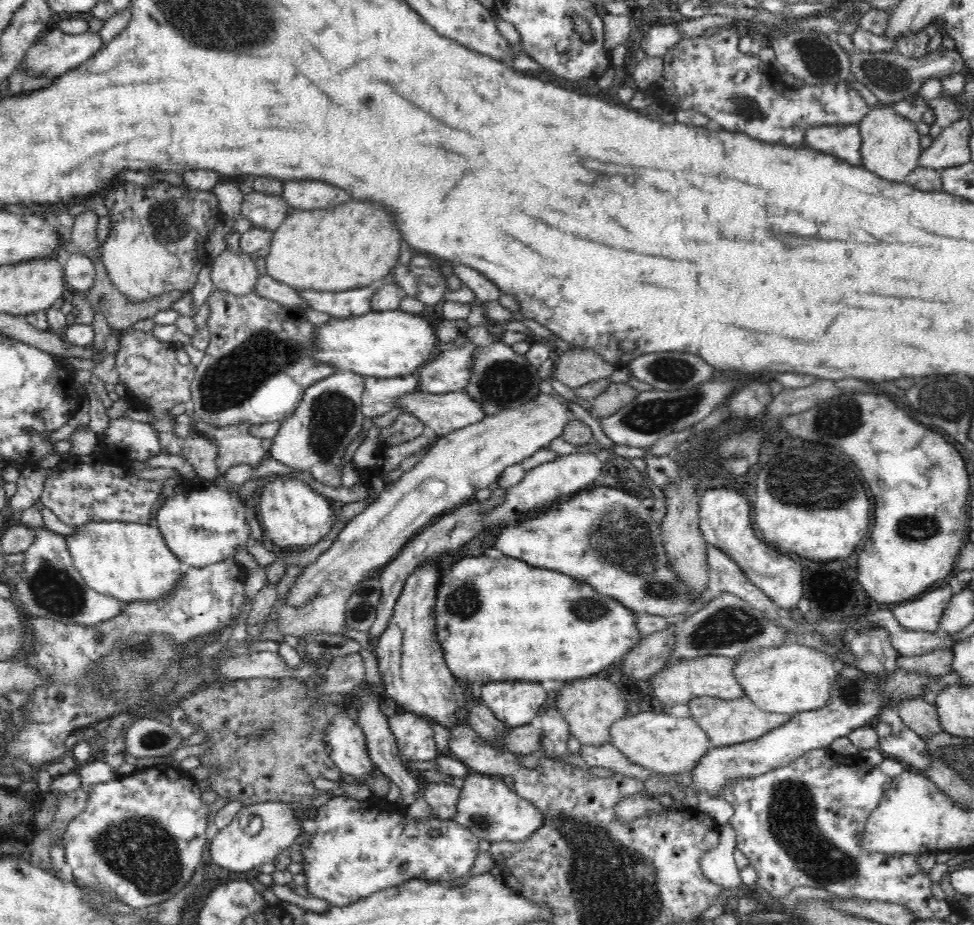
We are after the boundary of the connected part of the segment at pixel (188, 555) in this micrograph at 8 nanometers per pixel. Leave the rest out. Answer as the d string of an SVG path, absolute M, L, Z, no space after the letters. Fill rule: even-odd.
M202 480L196 486L166 498L164 504L159 503L154 515L168 549L180 560L183 571L233 558L235 549L246 546L251 538L245 503L236 493L222 489L212 481Z

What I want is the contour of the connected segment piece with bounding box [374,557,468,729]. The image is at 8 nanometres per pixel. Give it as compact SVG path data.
M430 558L418 566L404 582L404 588L395 604L395 609L388 623L387 629L375 642L375 653L378 659L378 671L382 675L383 684L390 698L392 698L400 711L408 711L418 716L429 718L438 722L445 728L454 726L458 720L466 721L468 700L464 698L464 690L460 696L454 694L456 679L447 667L443 650L436 638L436 621L433 617L433 606L437 599L437 586L439 585L440 571L436 569L438 558Z

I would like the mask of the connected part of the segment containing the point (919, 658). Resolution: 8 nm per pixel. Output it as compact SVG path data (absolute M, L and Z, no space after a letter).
M938 648L938 650L933 650L928 654L898 656L897 668L914 670L922 673L922 675L937 678L952 672L952 662L954 662L954 651Z

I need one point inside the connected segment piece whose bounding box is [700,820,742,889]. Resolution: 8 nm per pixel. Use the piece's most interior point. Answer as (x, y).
(718, 865)

